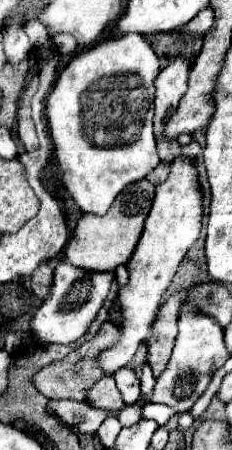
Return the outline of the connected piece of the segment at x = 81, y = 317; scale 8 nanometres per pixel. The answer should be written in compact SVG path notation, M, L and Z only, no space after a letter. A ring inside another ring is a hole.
M66 262L56 266L48 296L42 300L42 304L36 308L36 312L30 318L30 330L34 340L38 344L54 344L54 342L70 344L78 340L88 330L104 298L108 296L112 280L114 280L114 274L110 272L86 272Z

